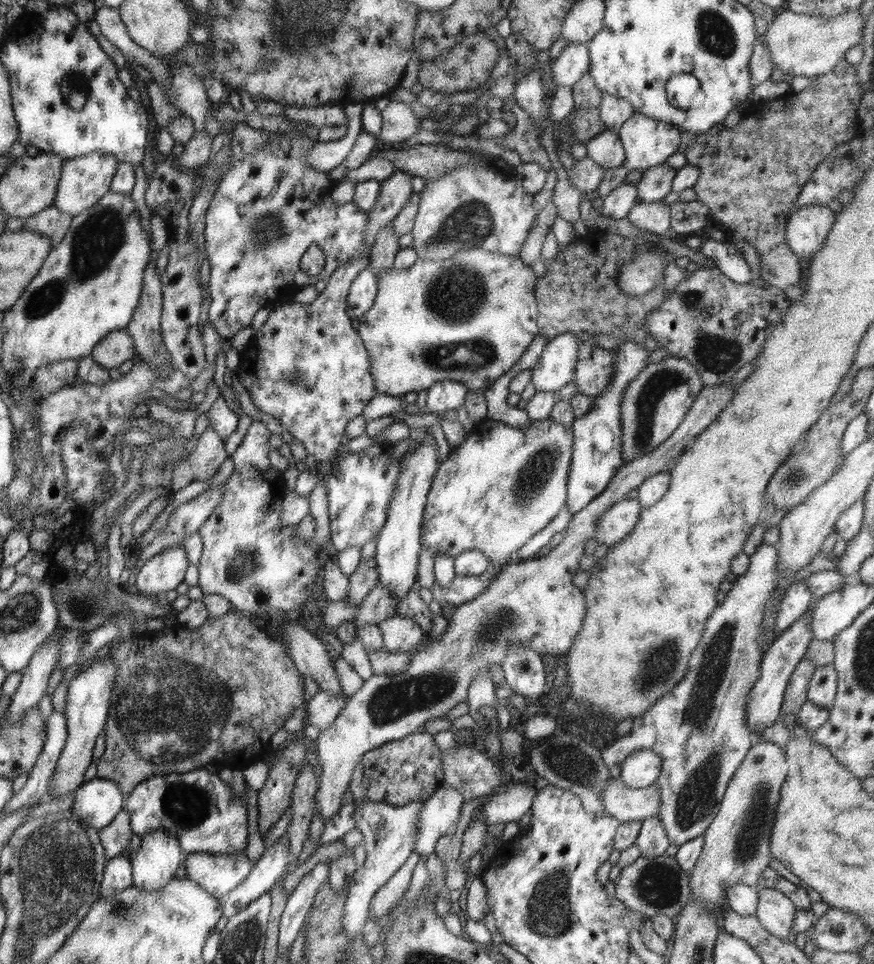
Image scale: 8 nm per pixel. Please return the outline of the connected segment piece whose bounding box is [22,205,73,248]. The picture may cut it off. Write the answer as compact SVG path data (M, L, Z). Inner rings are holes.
M53 205L43 209L42 212L22 219L23 230L42 233L50 238L52 248L60 245L64 236L70 231L73 216L64 214Z

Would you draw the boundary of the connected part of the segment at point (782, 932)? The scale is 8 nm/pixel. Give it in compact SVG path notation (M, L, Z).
M758 888L759 901L755 917L773 936L787 941L793 938L796 905L774 888Z

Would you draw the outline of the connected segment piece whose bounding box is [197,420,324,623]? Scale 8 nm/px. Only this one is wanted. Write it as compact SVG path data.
M253 420L248 431L231 455L234 470L223 484L222 500L213 514L199 528L203 540L203 551L198 561L198 586L203 594L221 594L230 601L235 612L250 616L255 614L259 622L267 618L275 619L282 615L301 616L310 600L318 595L324 565L316 561L321 556L314 552L308 541L297 541L297 528L284 526L280 522L279 499L284 495L282 473L274 470L269 459L270 431L262 421Z

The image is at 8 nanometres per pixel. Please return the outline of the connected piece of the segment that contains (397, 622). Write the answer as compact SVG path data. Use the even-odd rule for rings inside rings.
M403 613L377 623L384 639L386 653L416 652L426 637L426 632Z

